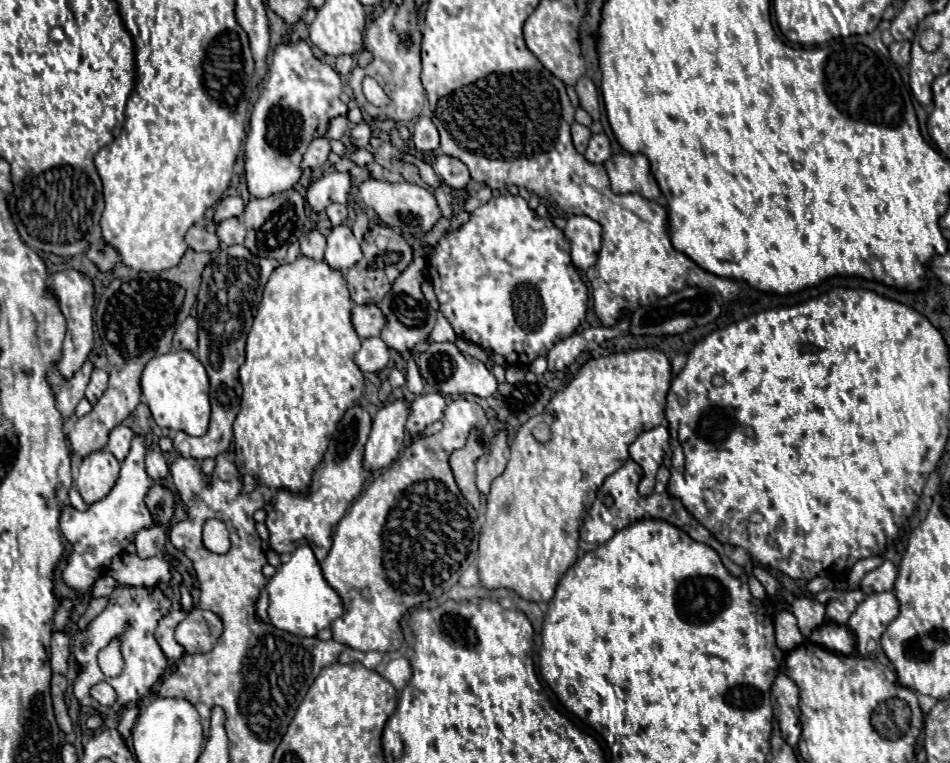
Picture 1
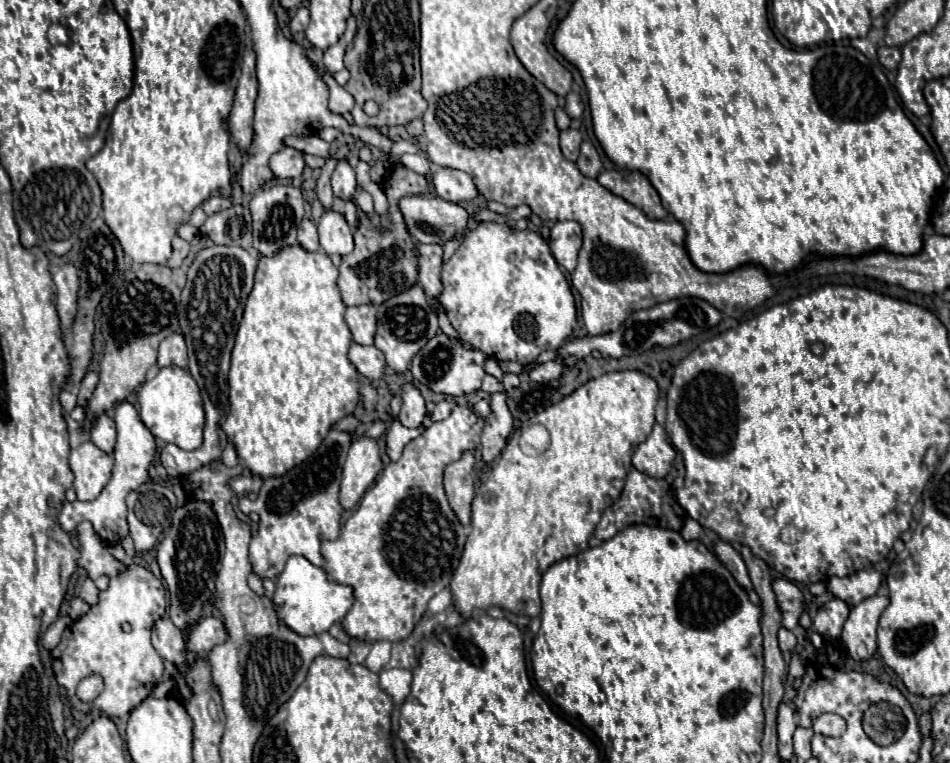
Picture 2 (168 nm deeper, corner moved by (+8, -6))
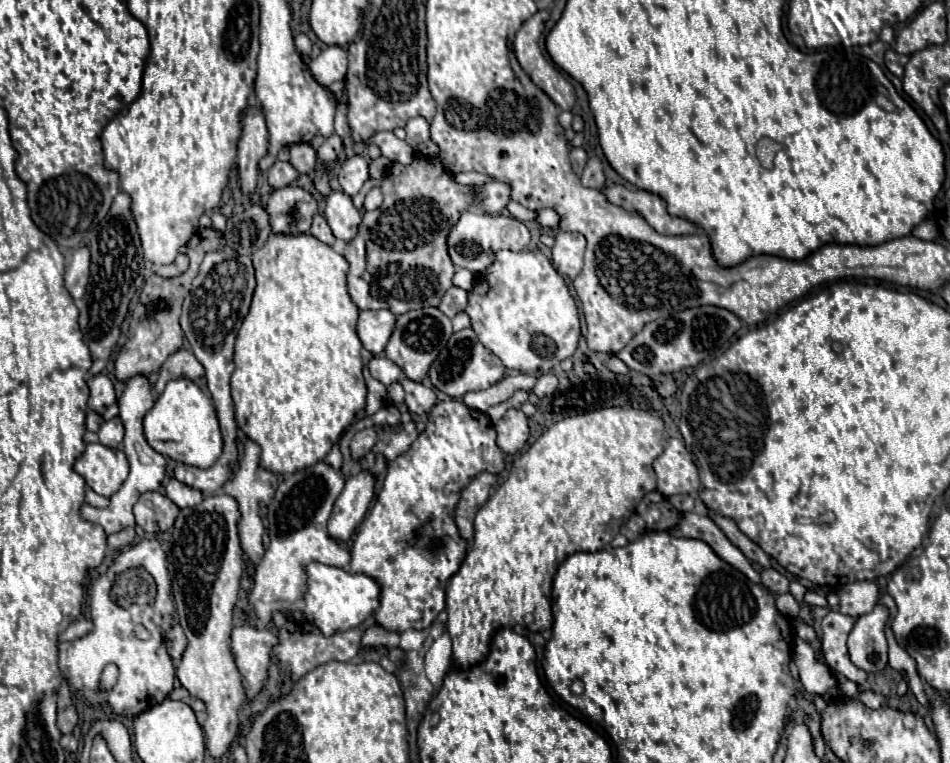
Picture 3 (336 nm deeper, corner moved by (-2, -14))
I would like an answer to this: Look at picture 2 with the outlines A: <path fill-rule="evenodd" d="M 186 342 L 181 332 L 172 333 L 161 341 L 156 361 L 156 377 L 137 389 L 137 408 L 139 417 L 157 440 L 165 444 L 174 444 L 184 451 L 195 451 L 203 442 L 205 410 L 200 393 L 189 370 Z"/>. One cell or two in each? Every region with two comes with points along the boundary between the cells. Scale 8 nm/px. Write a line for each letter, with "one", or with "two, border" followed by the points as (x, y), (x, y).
A: two, border (156, 369), (171, 364), (176, 364), (186, 369)

